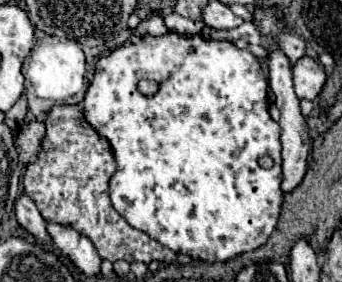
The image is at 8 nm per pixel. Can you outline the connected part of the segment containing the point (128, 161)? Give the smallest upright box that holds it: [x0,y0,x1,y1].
[84,33,284,263]

